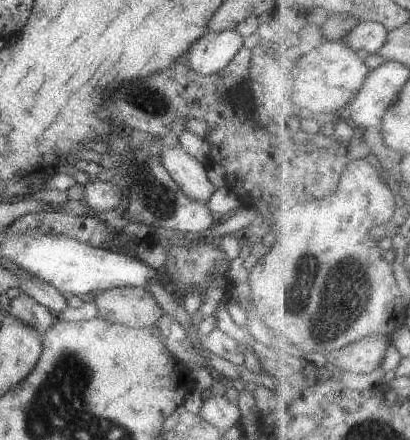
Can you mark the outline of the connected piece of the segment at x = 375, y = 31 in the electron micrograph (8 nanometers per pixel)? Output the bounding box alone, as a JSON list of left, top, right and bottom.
[345,21,391,55]

